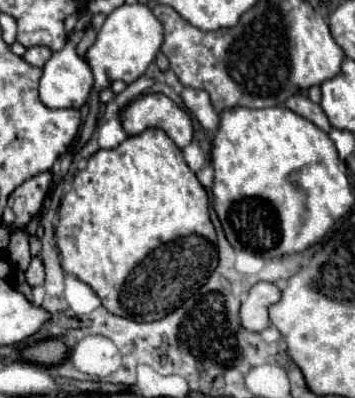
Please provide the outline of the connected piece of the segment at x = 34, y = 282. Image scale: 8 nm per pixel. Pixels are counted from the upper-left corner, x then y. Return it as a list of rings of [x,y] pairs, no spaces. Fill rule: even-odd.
[[[35,256],[35,258],[31,260],[31,264],[29,264],[25,276],[27,276],[27,282],[29,282],[31,286],[39,286],[39,284],[43,284],[43,280],[45,280],[45,266],[43,266],[41,258]]]

